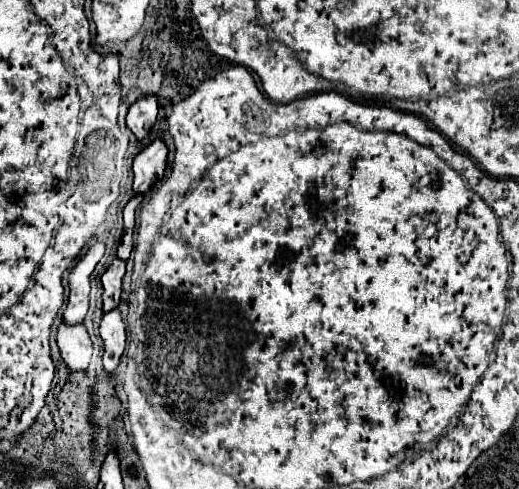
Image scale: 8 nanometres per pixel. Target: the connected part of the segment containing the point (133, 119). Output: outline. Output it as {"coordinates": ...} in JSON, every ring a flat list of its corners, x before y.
{"coordinates":[[144,95,130,105,128,115,126,115,126,125,138,139,144,139,150,127,154,125,156,115,158,115,156,95]]}

